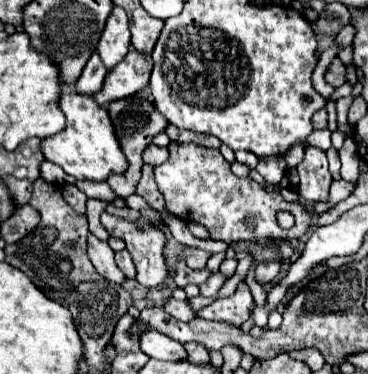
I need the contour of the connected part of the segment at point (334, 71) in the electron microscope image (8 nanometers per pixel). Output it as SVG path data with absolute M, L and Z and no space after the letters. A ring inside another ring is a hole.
M335 57L335 59L331 61L331 65L329 65L327 73L325 73L325 79L327 79L327 83L331 83L333 87L341 87L341 85L347 81L345 73L347 73L345 65L341 63L341 59L339 59L339 57Z

